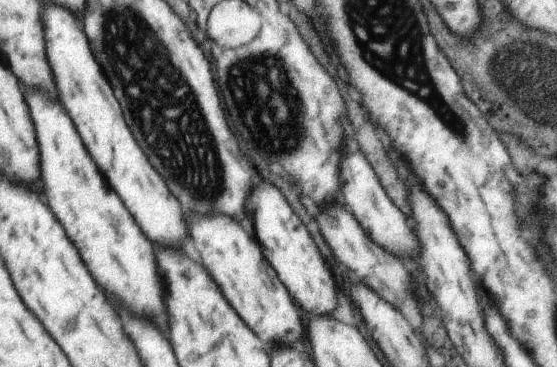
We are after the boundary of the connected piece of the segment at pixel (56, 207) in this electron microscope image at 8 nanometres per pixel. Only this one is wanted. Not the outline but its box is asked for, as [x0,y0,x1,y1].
[27,89,167,327]

